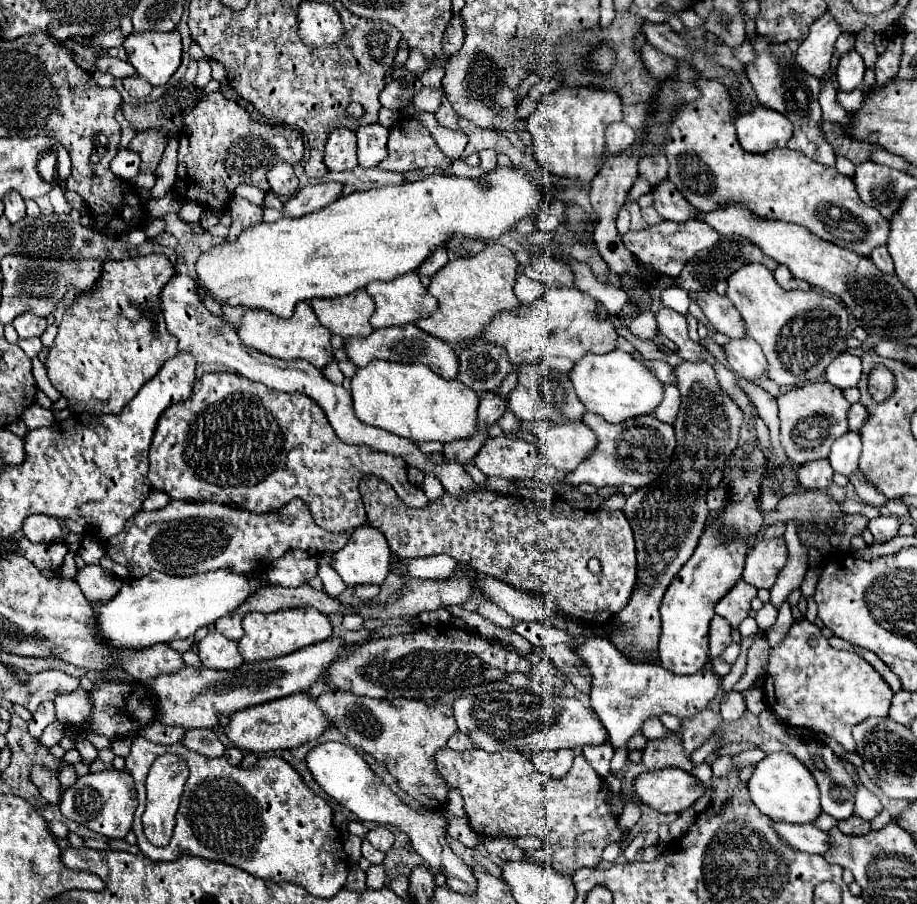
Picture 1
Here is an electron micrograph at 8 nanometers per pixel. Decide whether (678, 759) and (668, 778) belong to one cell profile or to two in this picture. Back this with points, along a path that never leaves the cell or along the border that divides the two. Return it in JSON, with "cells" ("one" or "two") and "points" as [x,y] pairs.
{"cells":"two","points":[[644,770],[657,771],[666,767],[675,767],[698,777],[706,788],[706,794],[693,808]]}

